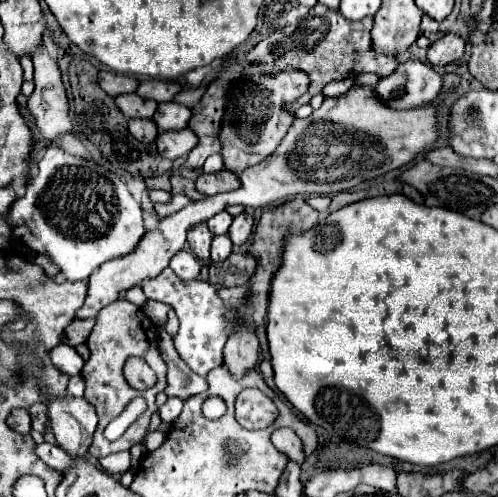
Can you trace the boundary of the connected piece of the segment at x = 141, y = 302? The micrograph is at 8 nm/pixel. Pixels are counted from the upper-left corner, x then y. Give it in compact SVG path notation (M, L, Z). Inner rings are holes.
M132 287L128 293L126 293L126 299L130 301L130 303L134 303L136 307L144 307L146 305L146 295L144 295L144 291L142 291L142 287Z

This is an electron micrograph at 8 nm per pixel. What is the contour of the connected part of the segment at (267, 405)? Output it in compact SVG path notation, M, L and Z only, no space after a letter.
M244 389L236 397L236 419L246 429L264 429L274 423L276 405L260 389Z

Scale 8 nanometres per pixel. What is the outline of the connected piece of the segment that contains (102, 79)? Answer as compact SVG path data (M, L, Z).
M100 71L98 73L98 83L100 87L104 87L104 91L108 91L108 95L116 97L116 95L124 95L124 93L134 93L140 85L138 79L130 77L130 75L120 75L120 73L112 73L112 71Z

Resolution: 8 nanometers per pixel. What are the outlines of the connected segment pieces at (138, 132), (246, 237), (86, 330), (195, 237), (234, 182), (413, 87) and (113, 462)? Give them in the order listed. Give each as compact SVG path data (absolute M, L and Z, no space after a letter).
M130 119L128 131L142 143L152 143L158 137L158 127L152 119Z
M242 213L242 215L234 217L234 223L232 223L232 227L230 227L228 237L232 239L232 243L234 243L236 247L242 247L242 245L246 245L246 243L250 241L250 237L252 237L252 227L254 227L252 215Z
M74 319L74 323L68 325L68 331L64 331L64 343L68 345L86 343L94 325L96 325L96 319Z
M208 225L194 227L188 233L188 245L190 245L192 253L202 261L210 261L210 243L212 243L212 239L214 239L214 235L208 231Z
M222 169L220 173L208 175L202 173L196 179L196 189L202 195L216 195L216 193L224 193L224 191L232 191L238 187L238 175L232 175L228 169Z
M406 61L388 77L382 77L374 93L390 109L418 109L436 99L442 79L422 61Z
M120 451L120 453L114 453L114 455L108 455L100 461L100 465L112 475L112 477L120 477L128 467L130 467L130 451Z

